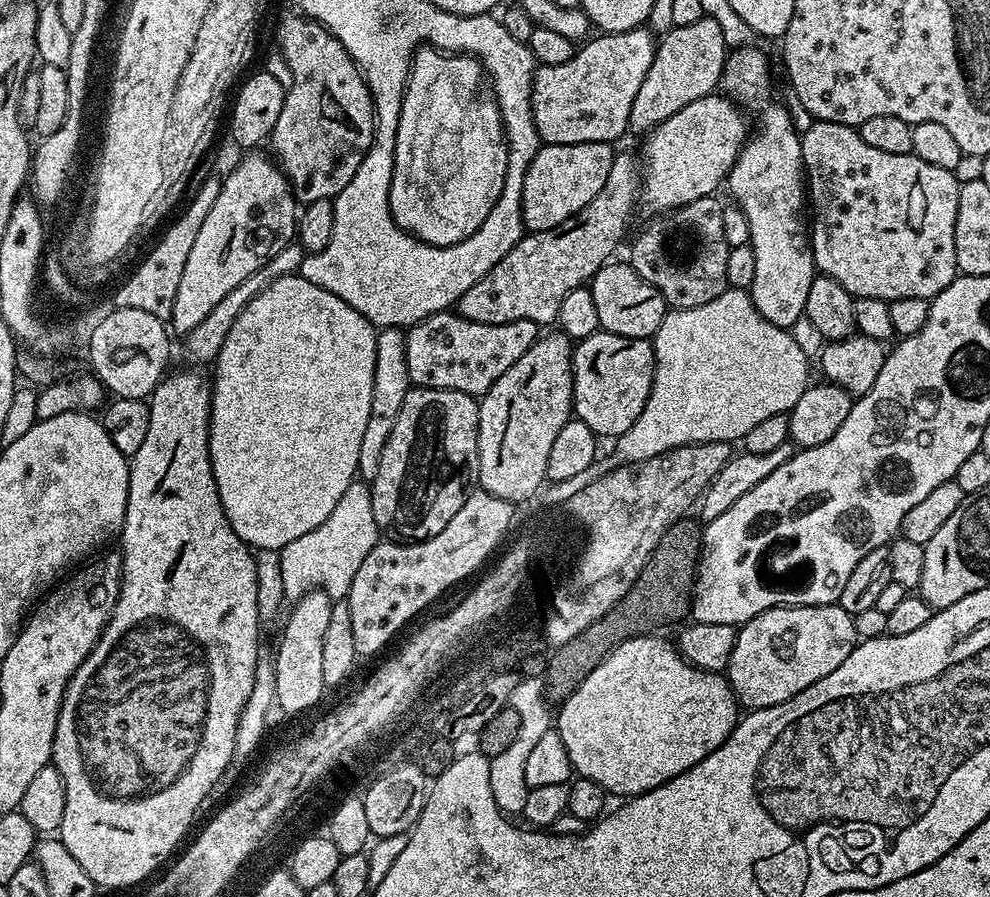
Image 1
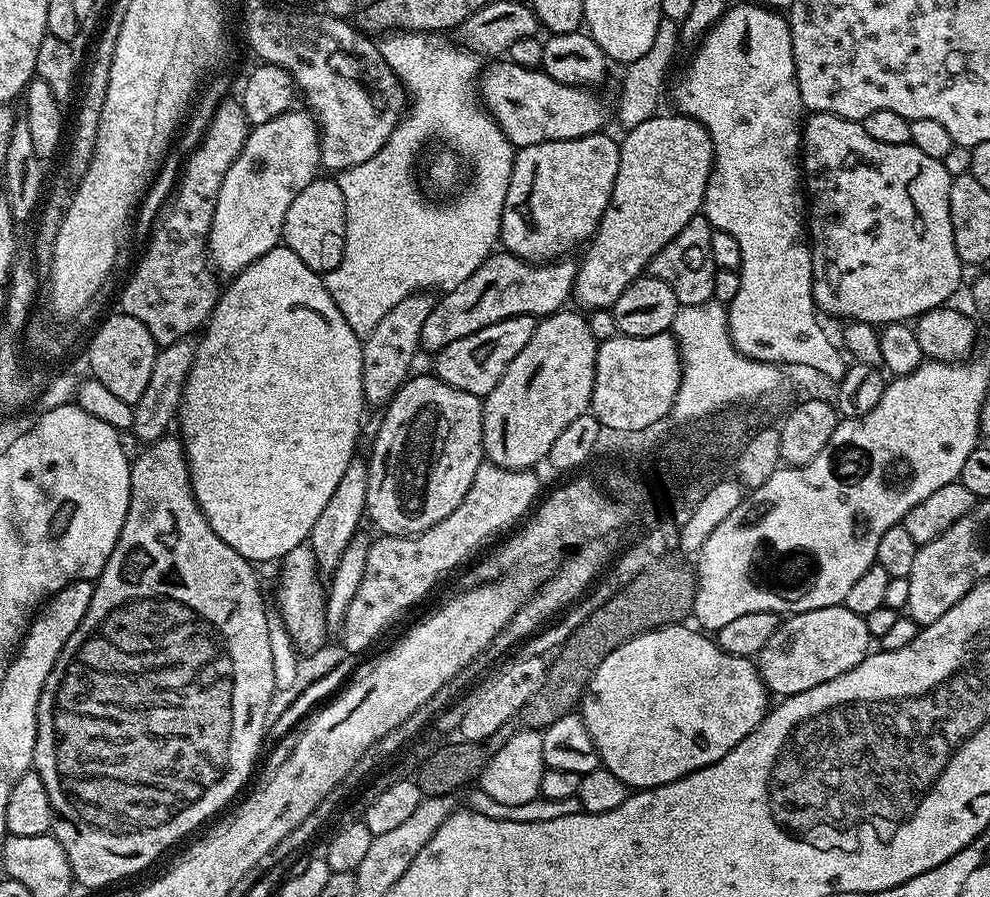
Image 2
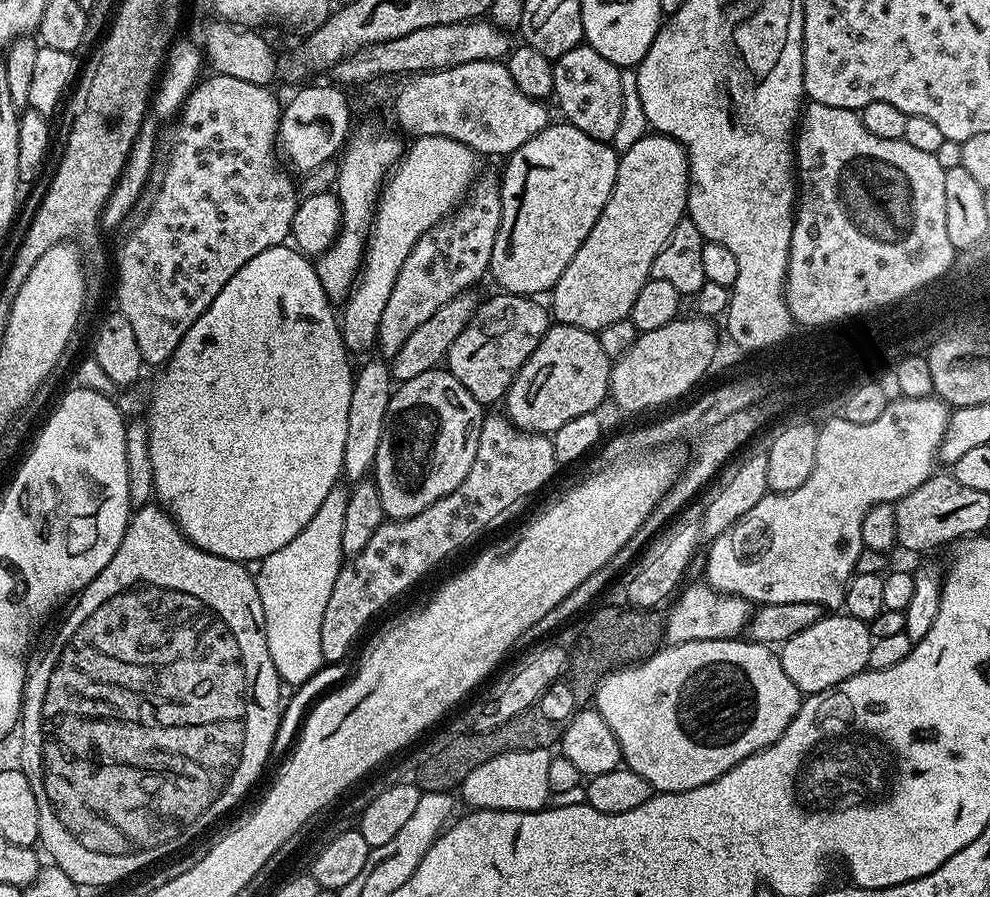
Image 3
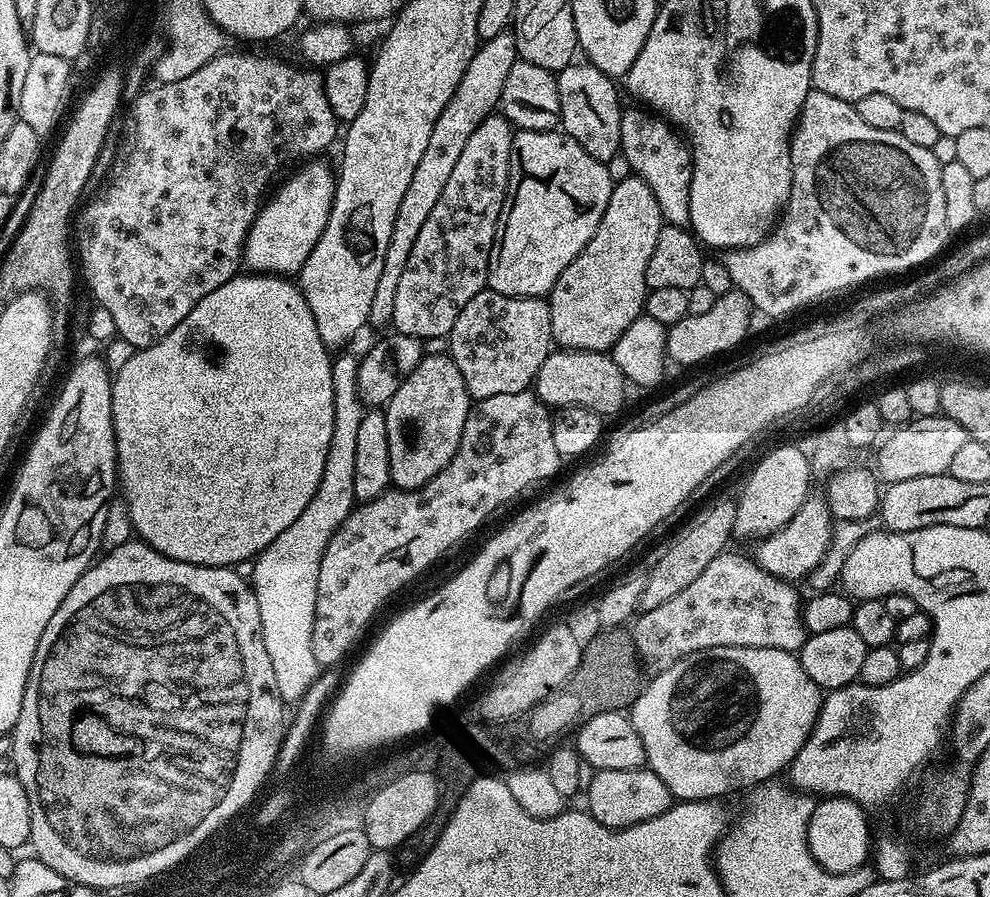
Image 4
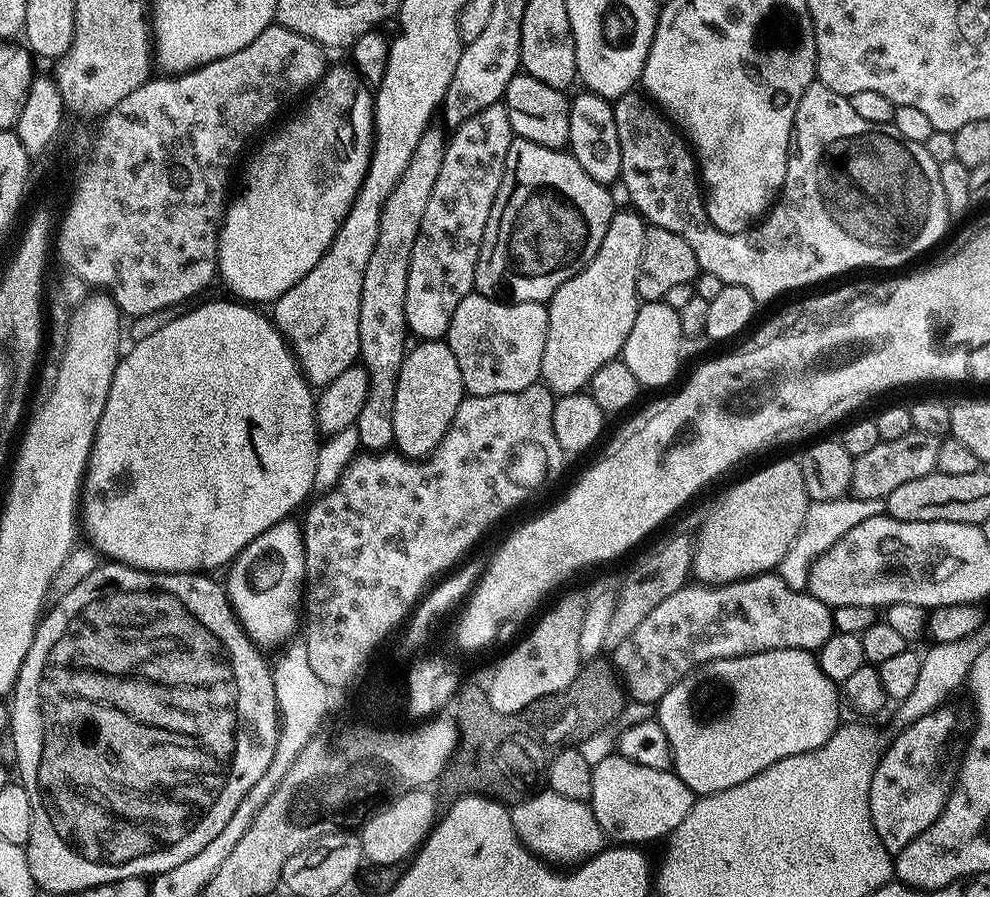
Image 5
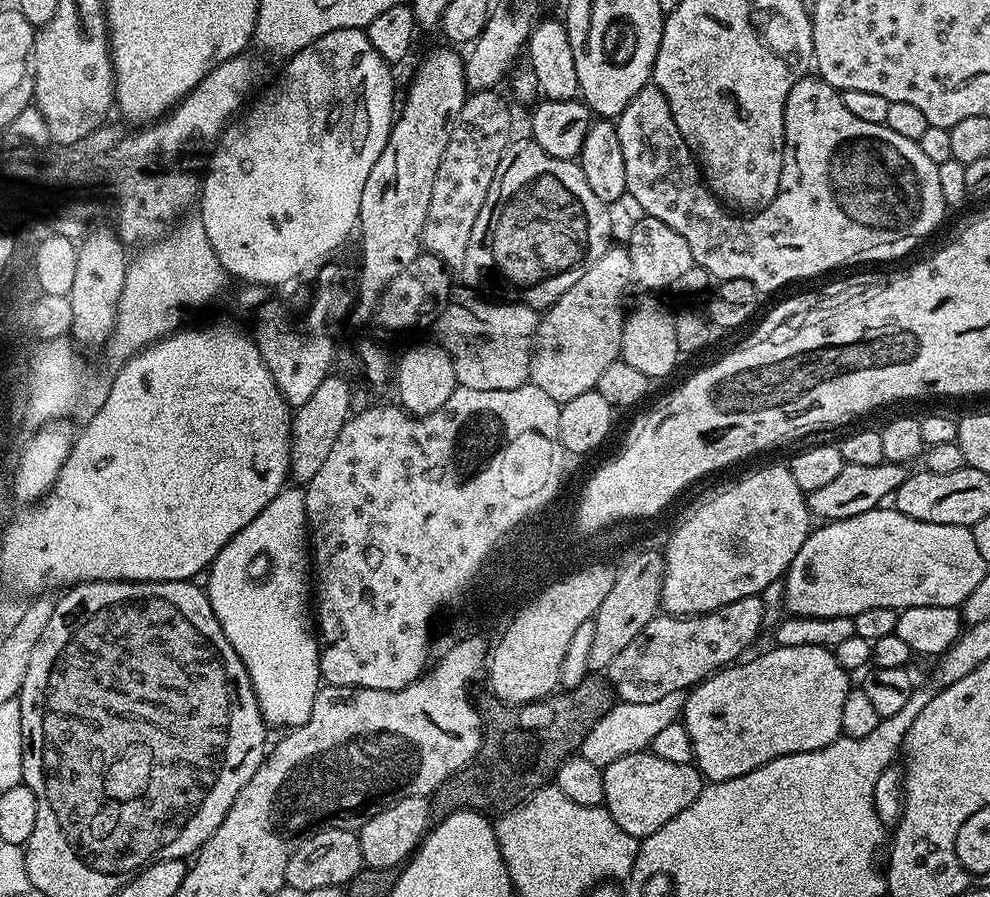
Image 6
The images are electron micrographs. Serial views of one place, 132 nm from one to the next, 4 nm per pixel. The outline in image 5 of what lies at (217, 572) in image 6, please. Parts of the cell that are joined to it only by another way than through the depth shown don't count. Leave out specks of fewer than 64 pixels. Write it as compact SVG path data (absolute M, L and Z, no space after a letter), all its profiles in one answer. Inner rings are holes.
M289 518L270 526L254 538L227 565L226 587L236 619L261 649L269 650L283 632L299 625L302 620L304 578L304 534L299 523Z

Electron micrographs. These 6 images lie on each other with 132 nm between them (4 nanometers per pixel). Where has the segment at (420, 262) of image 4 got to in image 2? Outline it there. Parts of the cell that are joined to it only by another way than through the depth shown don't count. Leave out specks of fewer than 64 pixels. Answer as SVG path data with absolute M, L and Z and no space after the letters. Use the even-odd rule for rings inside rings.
M415 292L407 296L398 302L398 306L394 306L394 310L390 310L390 314L383 316L382 322L378 322L378 326L374 326L368 336L363 337L362 390L365 405L369 409L383 409L392 401L394 394L398 394L405 380L409 379L416 352L421 351L422 325L434 303L433 297L430 297L428 292Z

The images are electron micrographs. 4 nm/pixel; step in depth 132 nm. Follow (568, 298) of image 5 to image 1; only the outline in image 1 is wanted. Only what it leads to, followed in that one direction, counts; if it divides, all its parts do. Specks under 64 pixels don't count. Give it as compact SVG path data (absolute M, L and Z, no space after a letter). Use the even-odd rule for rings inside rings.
M713 94L706 98L698 98L698 102L690 102L690 106L682 106L678 114L670 114L666 122L662 122L647 133L642 155L642 183L640 200L652 211L652 214L663 214L673 208L681 208L698 198L706 198L721 191L727 181L730 170L742 150L745 140L750 136L750 120L740 105L723 94Z

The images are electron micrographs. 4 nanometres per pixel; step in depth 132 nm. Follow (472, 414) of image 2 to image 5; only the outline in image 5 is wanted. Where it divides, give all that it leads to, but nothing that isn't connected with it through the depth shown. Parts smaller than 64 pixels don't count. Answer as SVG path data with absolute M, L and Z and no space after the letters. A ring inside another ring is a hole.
M421 340L405 351L394 390L395 451L409 460L423 460L442 442L458 406L465 398L462 370L444 340Z

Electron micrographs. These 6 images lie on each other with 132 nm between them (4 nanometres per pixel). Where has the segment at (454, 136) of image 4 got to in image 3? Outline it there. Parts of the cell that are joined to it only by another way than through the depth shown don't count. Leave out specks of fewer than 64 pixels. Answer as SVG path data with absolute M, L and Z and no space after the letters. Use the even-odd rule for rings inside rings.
M375 358L359 365L352 382L350 415L346 421L346 447L342 449L343 479L348 482L365 479L376 467L378 442L386 422L386 410L394 391L394 381L387 359Z

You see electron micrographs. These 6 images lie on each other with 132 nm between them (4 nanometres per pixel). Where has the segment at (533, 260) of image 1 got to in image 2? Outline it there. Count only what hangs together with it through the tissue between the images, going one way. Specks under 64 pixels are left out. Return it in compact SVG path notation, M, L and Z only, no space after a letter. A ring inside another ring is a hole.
M493 251L492 255L486 258L486 262L482 262L482 266L478 266L478 270L474 270L474 274L470 274L470 278L466 278L466 282L462 282L462 286L443 293L439 297L440 300L437 299L433 303L430 314L426 318L425 324L422 325L421 349L425 353L428 351L429 354L435 354L441 352L446 346L450 346L450 342L458 342L458 338L466 338L466 334L474 334L477 330L482 330L494 322L502 322L511 316L543 318L549 316L551 312L560 311L569 303L568 300L572 296L572 287L576 281L578 267L575 259L564 259L568 258L556 258L551 262L533 262L523 260L513 252Z

